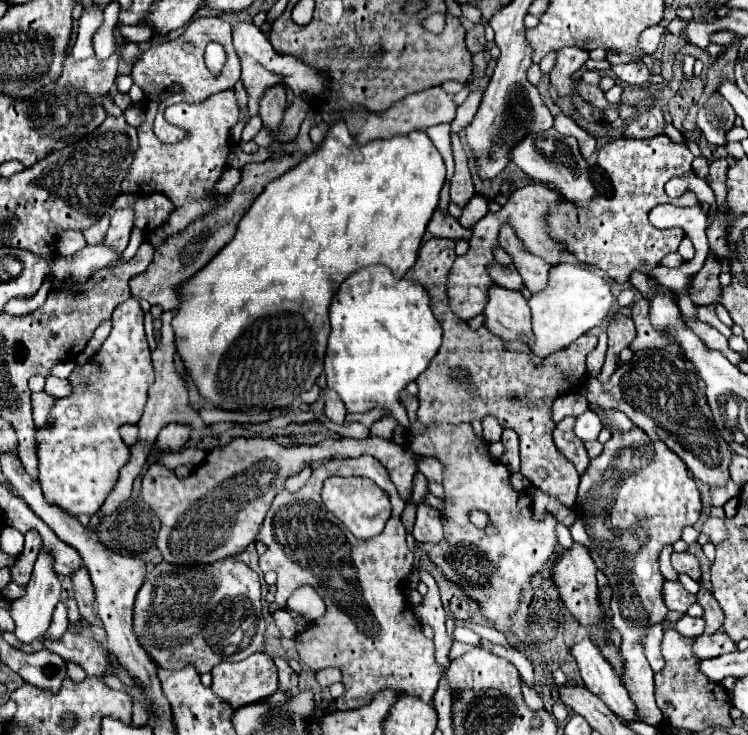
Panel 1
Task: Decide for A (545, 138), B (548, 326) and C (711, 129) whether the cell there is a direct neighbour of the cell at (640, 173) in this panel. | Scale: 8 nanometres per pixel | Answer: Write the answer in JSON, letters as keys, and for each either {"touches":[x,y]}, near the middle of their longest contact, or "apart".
{"A":{"touches":[578,204]},"B":{"touches":[594,268]},"C":"apart"}

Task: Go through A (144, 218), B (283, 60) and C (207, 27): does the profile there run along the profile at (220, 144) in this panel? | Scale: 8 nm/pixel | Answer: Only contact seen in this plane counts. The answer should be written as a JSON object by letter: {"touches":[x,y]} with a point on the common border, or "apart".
{"A":{"touches":[169,216]},"B":{"touches":[229,131]},"C":{"touches":[172,123]}}

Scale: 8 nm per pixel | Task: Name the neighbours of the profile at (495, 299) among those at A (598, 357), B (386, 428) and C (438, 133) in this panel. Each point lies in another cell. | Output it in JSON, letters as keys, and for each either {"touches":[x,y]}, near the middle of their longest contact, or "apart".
{"A":"apart","B":"apart","C":"apart"}

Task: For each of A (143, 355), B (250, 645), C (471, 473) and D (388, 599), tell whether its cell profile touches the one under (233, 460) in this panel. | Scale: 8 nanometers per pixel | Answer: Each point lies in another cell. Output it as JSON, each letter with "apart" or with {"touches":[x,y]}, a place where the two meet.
{"A":"apart","B":{"touches":[199,563]},"C":{"touches":[413,450]},"D":{"touches":[379,463]}}

